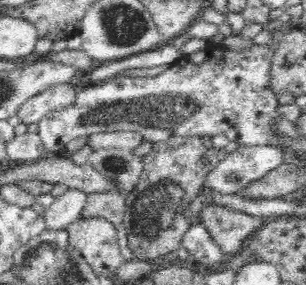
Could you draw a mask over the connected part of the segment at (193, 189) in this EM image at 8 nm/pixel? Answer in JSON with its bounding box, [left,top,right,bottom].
[127,135,227,262]

